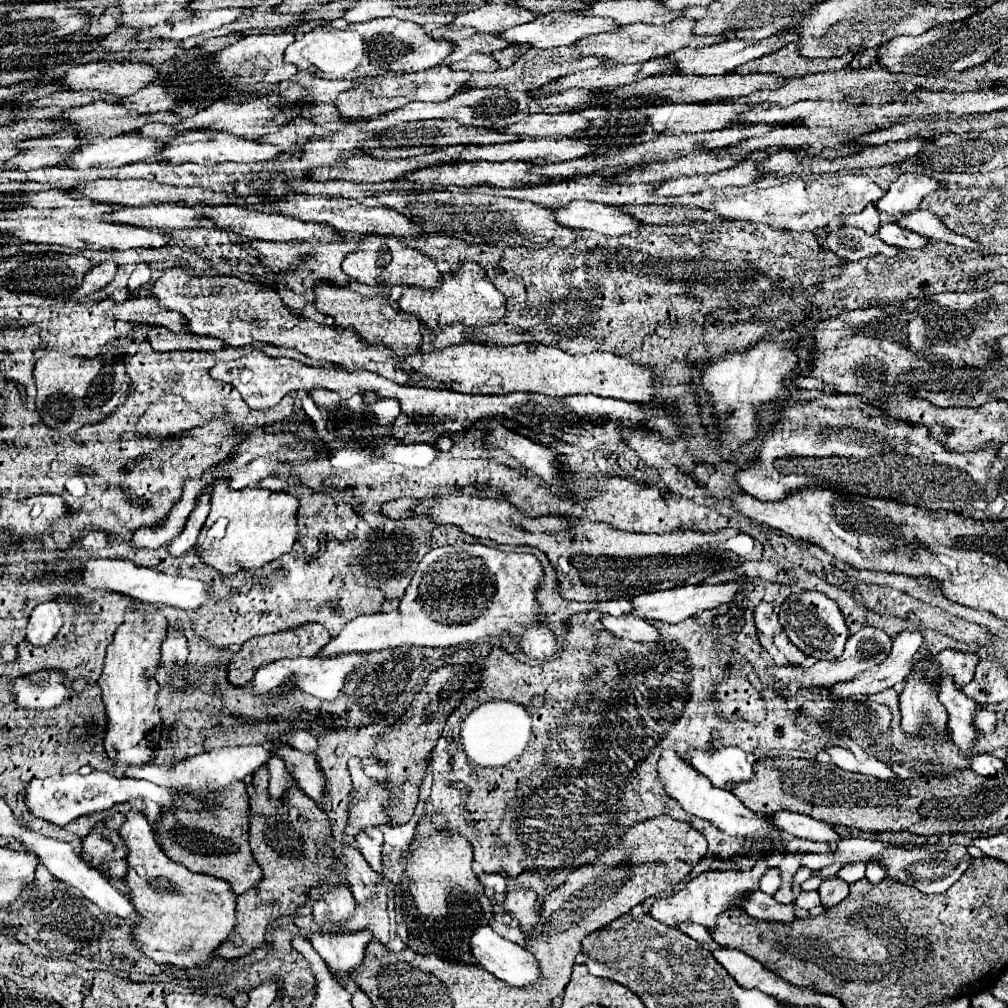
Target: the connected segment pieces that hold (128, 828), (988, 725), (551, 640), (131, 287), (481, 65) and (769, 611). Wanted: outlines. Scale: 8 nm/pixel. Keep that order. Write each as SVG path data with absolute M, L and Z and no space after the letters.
M136 809L126 811L126 821L118 827L118 835L124 839L124 845L128 847L128 853L126 853L128 873L124 877L124 885L130 891L130 901L136 907L136 913L142 917L142 923L136 923L132 927L134 945L156 963L166 963L176 967L204 967L212 951L222 941L226 941L234 929L236 895L232 895L226 881L220 881L202 873L192 873L184 865L170 861L160 849L160 845L156 843L150 823L140 811Z
M979 707L975 713L974 721L981 730L994 730L996 723L995 713Z
M456 543L432 549L420 561L404 597L400 599L400 607L390 613L374 613L360 615L350 621L342 633L332 639L320 655L338 655L338 653L358 653L358 651L378 651L400 645L430 645L430 647L454 647L466 643L478 643L490 637L518 637L520 649L532 659L550 657L556 649L556 637L546 627L540 625L542 617L538 615L536 589L542 581L542 567L538 559L530 553L518 551L500 551L496 547L486 547L480 543Z
M146 263L136 265L134 273L132 273L130 279L128 279L128 291L130 291L130 297L132 297L132 293L134 293L136 289L144 287L148 281L150 281L150 267L148 267Z
M472 53L470 57L458 61L458 63L452 63L450 69L458 71L470 71L470 73L478 73L478 71L484 71L484 73L490 73L490 71L496 71L498 69L498 63L492 59L492 55L484 55L484 53Z
M760 603L754 607L754 623L758 631L758 641L764 649L772 645L772 637L782 631L782 625L778 623L778 609L772 603Z

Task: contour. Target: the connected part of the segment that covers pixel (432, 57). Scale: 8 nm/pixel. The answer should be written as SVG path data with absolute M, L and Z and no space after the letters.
M388 17L354 23L346 29L318 27L310 33L298 35L296 41L286 47L284 61L322 79L360 79L366 75L376 75L380 71L424 71L436 67L448 53L452 53L450 41L434 41L420 25Z

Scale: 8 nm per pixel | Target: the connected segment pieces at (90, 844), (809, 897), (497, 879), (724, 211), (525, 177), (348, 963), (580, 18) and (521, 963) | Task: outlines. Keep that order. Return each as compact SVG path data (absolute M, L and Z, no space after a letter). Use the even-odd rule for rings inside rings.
M96 827L82 843L82 853L84 857L90 861L90 863L100 863L104 859L108 859L114 851L114 845L110 841L106 841L102 835L100 835L100 827Z
M802 891L794 903L802 909L812 909L812 907L820 905L820 895L818 895L818 891Z
M482 873L480 875L480 883L496 893L504 893L506 891L506 879L498 873Z
M834 173L810 179L792 179L776 187L758 189L754 193L738 197L722 197L714 203L712 211L726 219L742 219L750 223L764 223L776 229L790 231L816 231L826 227L830 219L838 215L860 213L868 203L876 203L884 191L868 177L858 173Z
M504 161L504 163L452 163L452 165L432 165L424 169L416 169L406 173L400 181L410 181L418 185L458 185L458 187L474 187L474 185L488 185L488 187L534 187L534 185L546 185L548 179L540 175L528 173L534 165L522 163L522 161Z
M370 929L336 931L336 933L318 931L318 933L312 933L310 937L312 947L318 949L326 965L330 967L330 971L336 975L336 979L350 991L356 991L358 987L348 973L356 965L360 965L360 961L364 961L364 949L370 939L372 939Z
M554 11L554 13L546 13L544 17L536 17L530 23L506 29L506 31L498 33L498 37L502 37L504 41L508 41L512 45L526 45L528 43L528 45L532 45L536 49L550 49L550 47L574 45L582 37L604 33L604 31L612 31L612 29L618 29L618 25L614 21L604 21L600 17L584 17L584 15L578 15L576 11L568 11L568 13Z
M488 925L474 929L470 953L478 965L508 985L532 985L540 975L536 959L524 947L496 935Z

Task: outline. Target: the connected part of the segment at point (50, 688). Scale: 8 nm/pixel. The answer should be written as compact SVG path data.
M36 671L14 683L16 701L26 709L54 709L66 699L64 671Z

